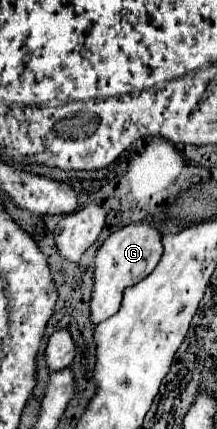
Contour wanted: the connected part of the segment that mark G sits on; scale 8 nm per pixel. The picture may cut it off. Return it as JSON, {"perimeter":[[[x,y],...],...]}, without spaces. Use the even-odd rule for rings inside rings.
{"perimeter":[[[130,223],[116,233],[112,233],[102,247],[96,253],[96,269],[94,269],[94,291],[90,301],[90,313],[92,321],[100,323],[114,313],[118,313],[122,305],[122,295],[128,285],[136,285],[146,275],[152,273],[152,269],[158,265],[162,257],[162,235],[156,227],[148,223]]]}

